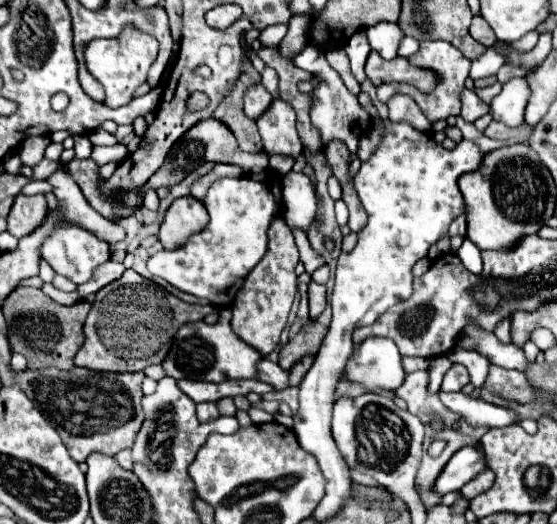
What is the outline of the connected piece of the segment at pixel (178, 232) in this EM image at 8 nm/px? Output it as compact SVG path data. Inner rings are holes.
M193 196L177 198L169 206L159 230L159 240L165 250L175 250L187 244L189 236L199 234L209 222L205 206Z

